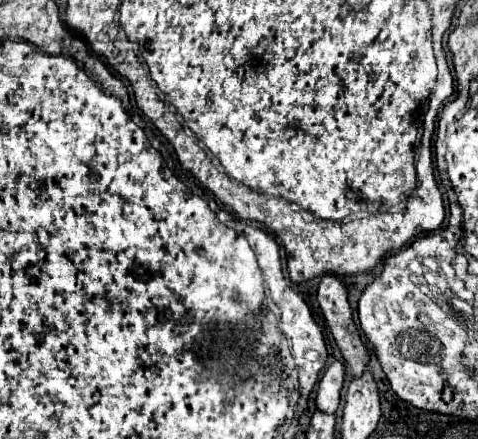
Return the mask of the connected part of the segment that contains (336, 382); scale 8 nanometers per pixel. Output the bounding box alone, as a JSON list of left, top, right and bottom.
[316,361,344,413]

